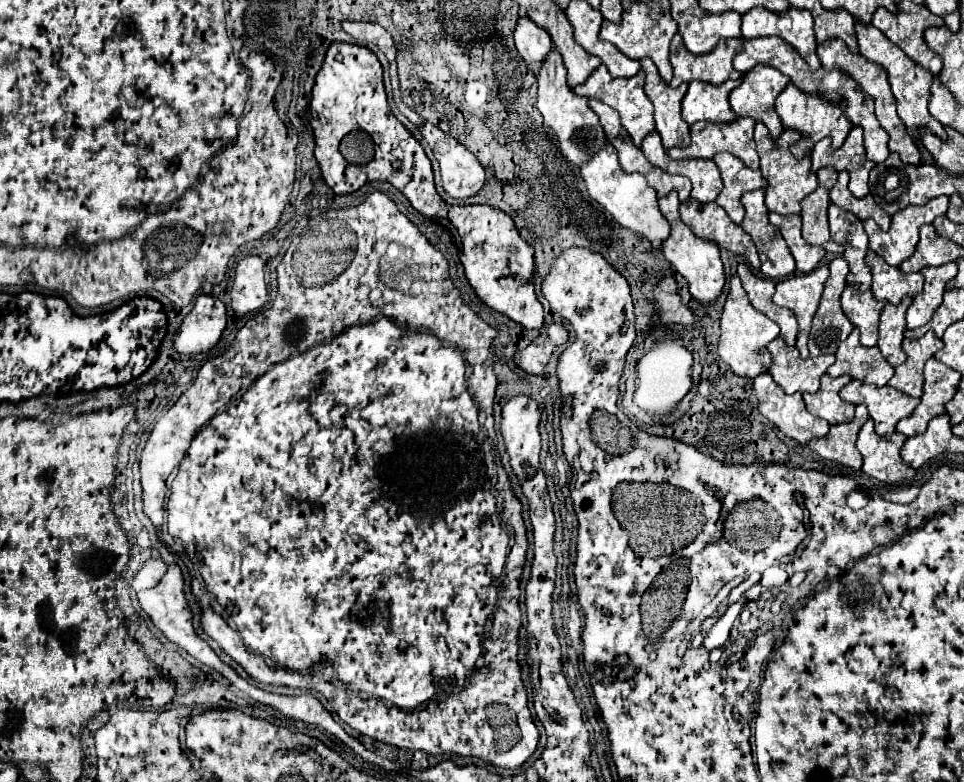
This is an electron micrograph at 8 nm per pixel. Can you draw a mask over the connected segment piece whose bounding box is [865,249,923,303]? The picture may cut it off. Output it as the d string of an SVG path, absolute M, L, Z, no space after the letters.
M867 251L867 265L873 273L871 291L879 301L899 303L903 295L917 295L923 289L923 275L921 273L903 273L899 267L891 267L885 263L881 255L875 251Z

